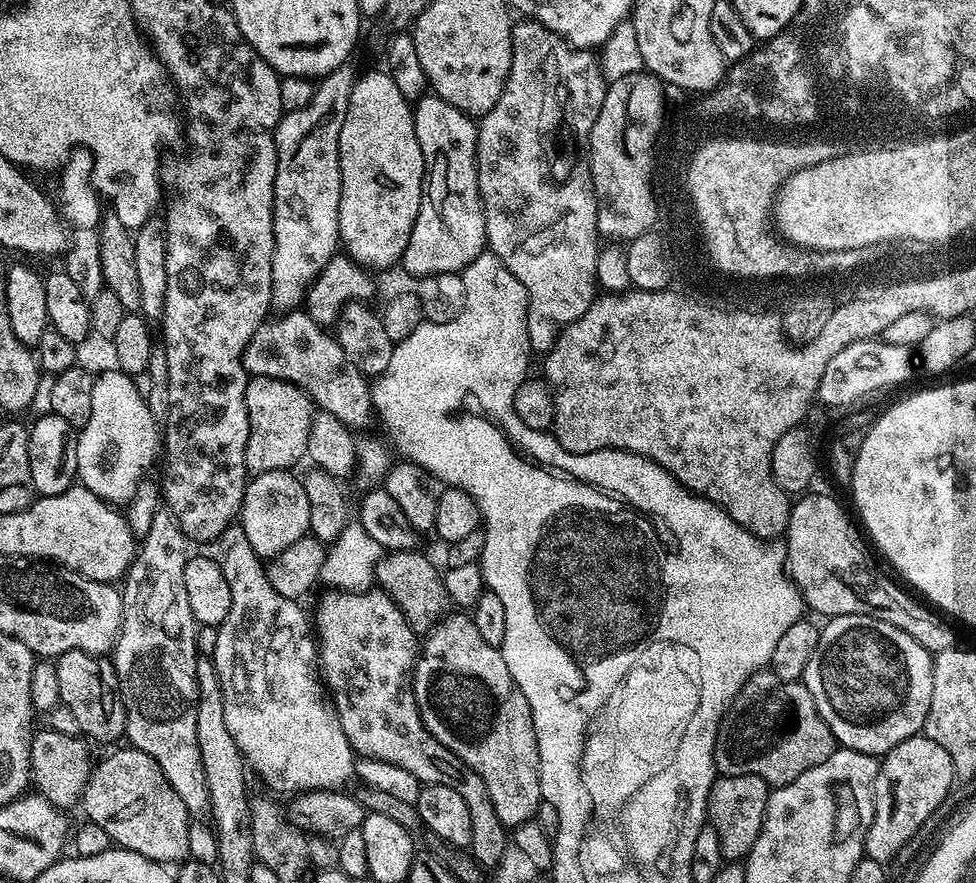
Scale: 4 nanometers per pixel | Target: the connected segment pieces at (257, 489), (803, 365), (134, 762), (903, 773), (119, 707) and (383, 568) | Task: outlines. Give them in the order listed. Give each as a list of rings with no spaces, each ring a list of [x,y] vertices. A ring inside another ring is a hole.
[[[291,471],[257,472],[245,483],[244,501],[240,504],[238,523],[244,528],[250,546],[262,558],[282,554],[286,546],[309,535],[310,498],[306,498],[303,479]]]
[[[629,290],[623,294],[604,294],[592,301],[590,310],[586,310],[586,314],[582,314],[582,318],[578,318],[570,326],[566,326],[562,330],[562,334],[557,338],[556,345],[546,353],[548,360],[544,364],[543,375],[546,377],[547,383],[550,385],[556,397],[556,422],[554,425],[554,435],[556,440],[567,450],[574,454],[586,454],[587,452],[597,452],[603,448],[616,448],[620,452],[633,452],[639,456],[647,456],[653,460],[658,466],[662,466],[672,475],[673,478],[680,483],[683,488],[687,488],[695,496],[703,497],[712,504],[716,504],[719,508],[724,509],[724,513],[734,522],[738,522],[738,526],[742,526],[748,531],[751,536],[763,542],[772,542],[777,538],[783,537],[788,530],[788,513],[790,511],[790,496],[789,493],[783,492],[781,488],[774,482],[774,474],[772,473],[772,451],[778,442],[778,438],[782,438],[782,434],[786,434],[791,428],[799,428],[805,423],[804,415],[808,412],[808,407],[811,406],[812,400],[817,399],[818,389],[820,387],[820,379],[822,374],[826,374],[826,366],[830,366],[830,358],[834,358],[834,354],[839,354],[841,350],[846,350],[846,346],[852,344],[852,336],[850,334],[836,334],[828,330],[828,334],[824,332],[824,338],[818,344],[812,345],[812,348],[805,349],[805,352],[788,352],[783,344],[778,342],[776,336],[772,336],[770,332],[738,332],[738,328],[718,328],[718,326],[688,326],[688,314],[670,314],[672,310],[662,310],[662,291],[658,292],[641,292],[639,290]]]
[[[131,746],[123,747],[93,767],[82,795],[84,812],[88,815],[85,817],[102,826],[113,845],[129,848],[151,860],[183,861],[188,856],[190,817],[182,798],[166,782],[166,774],[162,774],[150,754],[142,754],[142,750]]]
[[[917,734],[898,742],[880,760],[880,773],[874,786],[874,818],[866,834],[864,855],[887,865],[916,835],[920,827],[939,810],[952,788],[954,773],[950,754],[929,736]]]
[[[70,650],[55,657],[54,663],[58,674],[60,704],[74,714],[74,722],[80,727],[81,733],[89,741],[116,740],[119,736],[121,739],[125,735],[126,710],[120,697],[116,667],[111,659],[91,656],[82,650]]]
[[[420,550],[385,551],[376,563],[375,583],[379,591],[386,593],[398,610],[402,610],[406,622],[417,634],[427,633],[436,620],[449,611],[450,601],[441,569],[436,569]]]

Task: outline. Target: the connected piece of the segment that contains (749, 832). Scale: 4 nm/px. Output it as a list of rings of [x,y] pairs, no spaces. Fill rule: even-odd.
[[[720,776],[713,780],[706,816],[718,834],[725,861],[743,861],[750,854],[754,842],[758,842],[769,791],[770,785],[757,776]]]

